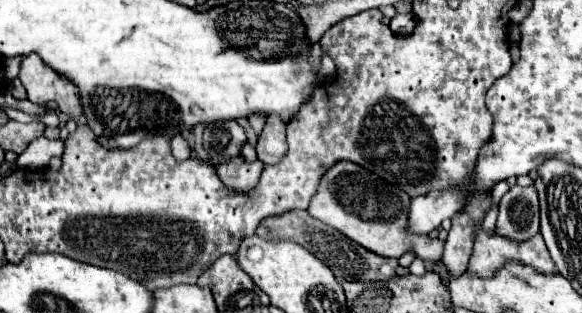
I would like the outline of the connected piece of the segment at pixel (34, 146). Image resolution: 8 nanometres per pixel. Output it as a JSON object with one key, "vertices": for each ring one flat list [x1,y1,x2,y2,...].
{"vertices":[[38,138,38,140,30,142,30,146,18,156,16,165,18,168,39,170,46,166,46,162,52,156,62,156,62,154,64,154,64,142,62,140]]}

